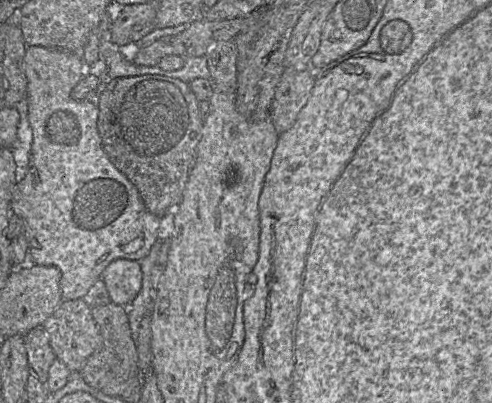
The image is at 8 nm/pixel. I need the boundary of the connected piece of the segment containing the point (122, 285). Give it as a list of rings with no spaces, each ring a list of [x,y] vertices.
[[[118,258],[102,272],[110,301],[118,305],[128,305],[139,293],[142,286],[142,270],[138,261]]]

